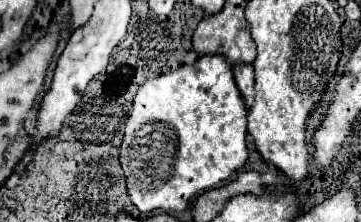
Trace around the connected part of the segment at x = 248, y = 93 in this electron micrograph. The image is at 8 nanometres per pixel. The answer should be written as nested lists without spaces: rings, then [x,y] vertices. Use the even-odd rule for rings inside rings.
[[[240,63],[234,67],[234,79],[236,85],[246,101],[246,107],[250,107],[250,103],[254,101],[254,67],[252,63]]]

